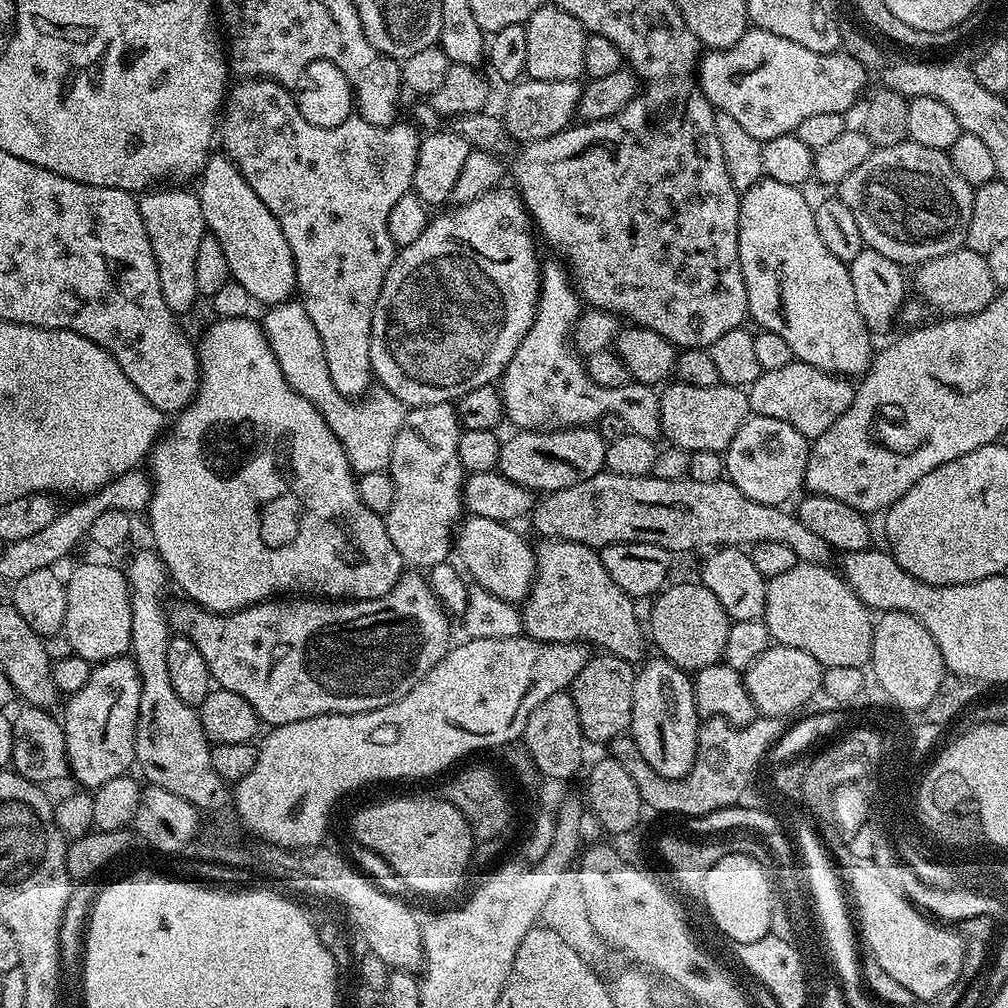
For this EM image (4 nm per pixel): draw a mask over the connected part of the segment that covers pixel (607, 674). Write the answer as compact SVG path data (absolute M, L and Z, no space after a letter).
M596 655L588 659L582 670L578 670L570 695L574 706L578 706L578 722L584 731L585 741L607 745L631 729L637 669L617 656Z

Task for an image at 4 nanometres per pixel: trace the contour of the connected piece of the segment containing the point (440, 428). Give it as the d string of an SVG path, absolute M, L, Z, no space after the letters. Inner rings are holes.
M451 403L431 404L421 408L408 408L404 413L402 430L394 438L394 450L390 450L390 462L386 471L394 482L394 506L384 517L384 525L394 542L394 550L403 558L405 565L416 570L431 570L434 565L445 563L454 548L454 533L465 515L464 482L466 473L458 462L458 438L460 420Z

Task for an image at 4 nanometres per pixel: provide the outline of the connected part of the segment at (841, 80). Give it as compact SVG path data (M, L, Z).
M755 26L749 27L734 47L705 51L698 60L698 83L704 97L717 112L730 114L730 118L735 118L745 128L746 134L761 142L795 133L796 127L813 114L851 113L864 88L864 76L866 69L843 51L806 50L806 46L790 42L790 38L778 38L778 34Z

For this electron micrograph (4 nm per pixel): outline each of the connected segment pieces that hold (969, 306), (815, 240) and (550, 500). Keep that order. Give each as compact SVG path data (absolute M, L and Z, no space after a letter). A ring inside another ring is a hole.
M967 246L957 252L930 258L919 265L915 272L917 294L924 296L920 298L929 309L937 308L945 317L973 316L978 310L990 306L998 294L994 274L990 274L987 255L970 250Z
M765 178L746 189L740 197L738 258L742 266L742 278L746 282L748 316L756 319L763 331L773 332L784 339L799 363L831 372L834 376L860 378L872 362L874 336L858 312L848 264L834 258L834 254L826 250L822 238L818 238L813 205L808 204L802 193L800 188Z
M610 471L600 472L594 478L586 478L586 482L578 482L574 486L566 486L557 492L547 493L543 498L535 501L535 507L530 515L530 522L536 527L537 537L547 538L549 540L565 540L566 542L574 542L575 544L585 544L588 548L601 549L611 544L621 544L622 542L638 542L639 544L653 544L654 546L662 546L668 552L679 554L679 552L692 552L695 548L704 548L703 550L715 550L721 546L751 546L758 542L779 542L785 546L790 546L790 550L794 550L797 561L806 564L823 564L829 563L828 559L834 556L834 549L826 542L826 538L820 537L819 534L813 534L806 526L802 526L802 522L791 511L785 510L783 507L775 504L763 504L762 502L754 502L754 498L746 498L746 494L742 494L738 490L738 486L734 486L731 480L725 478L718 482L694 482L690 479L680 479L674 481L666 481L658 478L653 474L646 476L635 476L634 478L626 478L622 474L614 474Z

